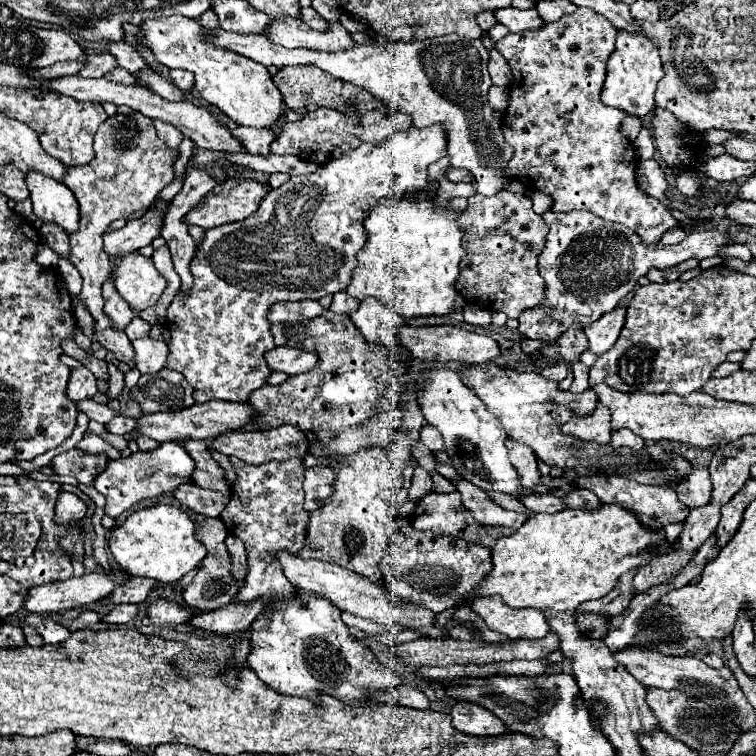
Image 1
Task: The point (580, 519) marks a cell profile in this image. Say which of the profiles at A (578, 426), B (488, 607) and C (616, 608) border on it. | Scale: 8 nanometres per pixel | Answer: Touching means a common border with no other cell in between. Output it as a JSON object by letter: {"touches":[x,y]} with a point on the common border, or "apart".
{"A":"apart","B":{"touches":[504,602]},"C":{"touches":[594,599]}}

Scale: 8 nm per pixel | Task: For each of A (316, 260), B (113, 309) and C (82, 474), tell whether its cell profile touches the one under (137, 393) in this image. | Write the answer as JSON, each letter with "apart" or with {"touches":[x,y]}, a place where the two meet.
{"A":{"touches":[186,381]},"B":"apart","C":"apart"}

